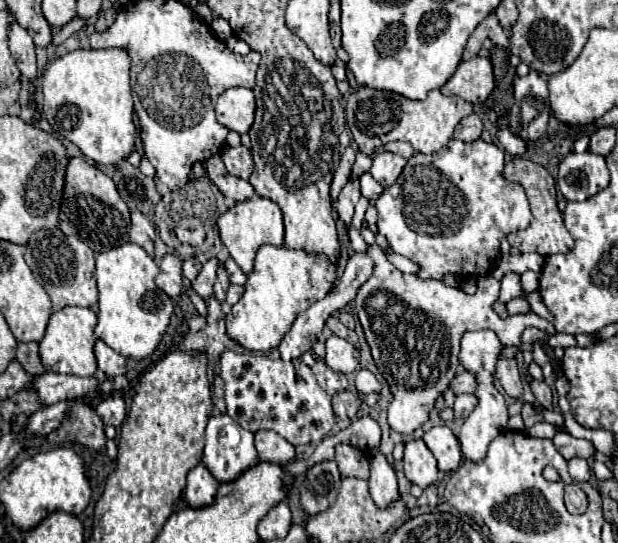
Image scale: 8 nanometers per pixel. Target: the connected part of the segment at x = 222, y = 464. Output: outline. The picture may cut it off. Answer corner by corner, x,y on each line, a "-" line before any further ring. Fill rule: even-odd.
214,414
208,420
206,432
204,432
204,466
212,472
212,476
218,482
228,482
240,476
240,472
248,470
252,464
258,462
258,454
254,448
254,434
250,430
240,428
242,440
236,448
224,448
218,442
218,432
226,424
236,424
228,414

